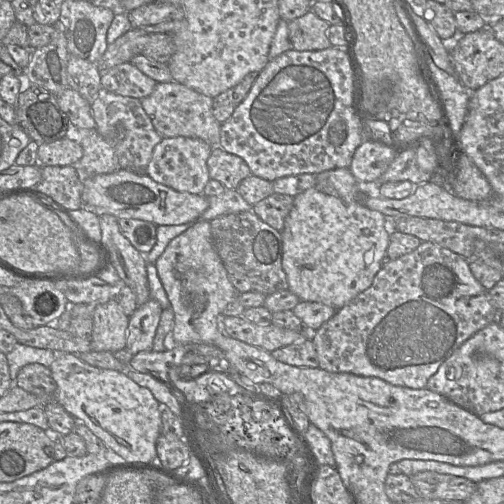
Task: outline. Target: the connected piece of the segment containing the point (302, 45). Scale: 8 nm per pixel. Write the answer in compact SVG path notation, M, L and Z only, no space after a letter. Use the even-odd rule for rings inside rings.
M313 10L289 22L289 39L296 51L317 51L331 47L327 36L329 24Z

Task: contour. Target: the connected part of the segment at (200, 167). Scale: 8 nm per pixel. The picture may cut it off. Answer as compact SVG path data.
M164 138L153 150L147 175L154 181L173 190L191 194L203 194L205 186L210 180L207 160L212 152L212 148L209 143L198 138Z

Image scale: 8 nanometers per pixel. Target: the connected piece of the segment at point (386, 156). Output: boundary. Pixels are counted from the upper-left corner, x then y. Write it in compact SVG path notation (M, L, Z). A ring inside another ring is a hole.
M364 139L353 155L349 170L360 184L369 184L383 175L398 152L379 141Z

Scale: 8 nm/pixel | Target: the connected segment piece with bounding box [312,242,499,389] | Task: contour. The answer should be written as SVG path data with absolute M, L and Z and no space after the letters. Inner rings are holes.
M422 242L415 250L395 260L383 264L372 284L313 332L313 344L317 352L319 367L329 372L351 373L358 376L377 377L392 385L411 389L425 388L429 378L440 365L457 350L467 339L489 324L498 321L499 313L492 304L488 291L475 279L469 261L459 254L432 242Z

